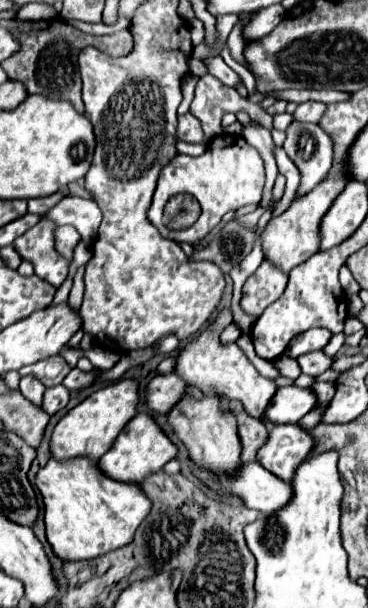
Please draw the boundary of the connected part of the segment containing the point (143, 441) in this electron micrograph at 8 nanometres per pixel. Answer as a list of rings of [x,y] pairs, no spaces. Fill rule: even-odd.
[[[138,413],[126,429],[118,435],[116,443],[110,447],[110,451],[98,461],[100,469],[116,479],[116,481],[136,481],[140,483],[150,473],[160,471],[168,461],[172,461],[178,453],[178,447],[166,437],[166,433],[158,427],[158,423],[148,413]]]

